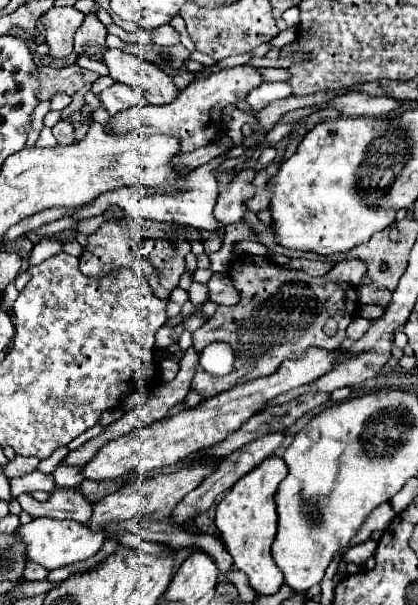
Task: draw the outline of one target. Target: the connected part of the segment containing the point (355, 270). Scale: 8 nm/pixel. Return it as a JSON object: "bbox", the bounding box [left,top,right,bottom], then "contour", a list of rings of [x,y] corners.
{"bbox":[325,259,365,287],"contour":[[[349,259],[349,261],[337,263],[325,275],[325,279],[327,281],[333,281],[333,283],[347,283],[347,285],[355,287],[357,283],[361,283],[363,273],[365,273],[365,265],[361,265],[361,261],[357,261],[357,259]]]}

